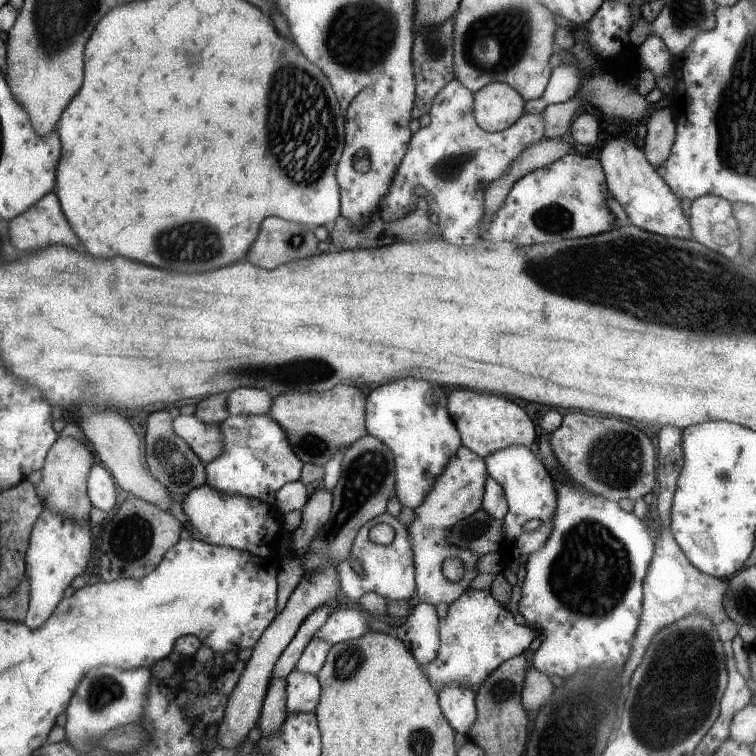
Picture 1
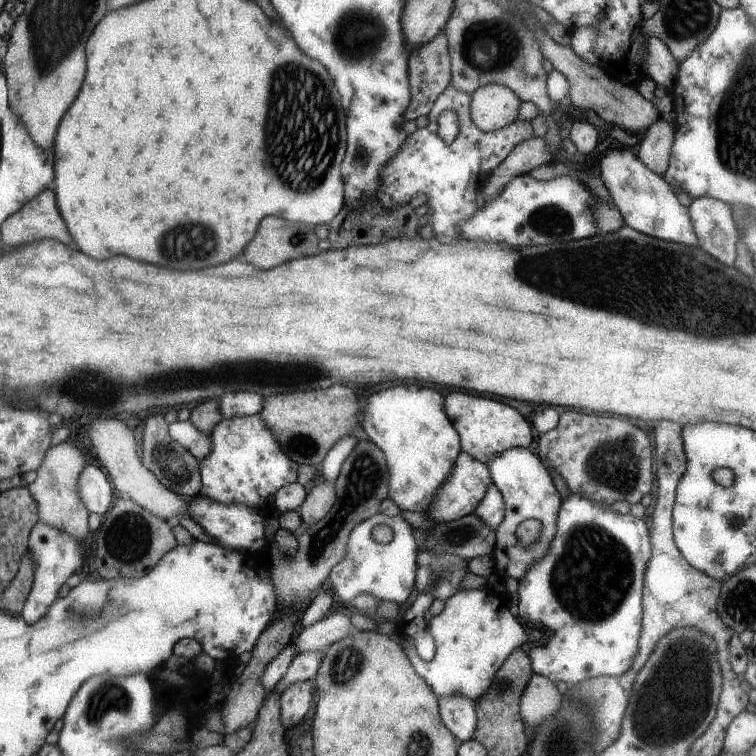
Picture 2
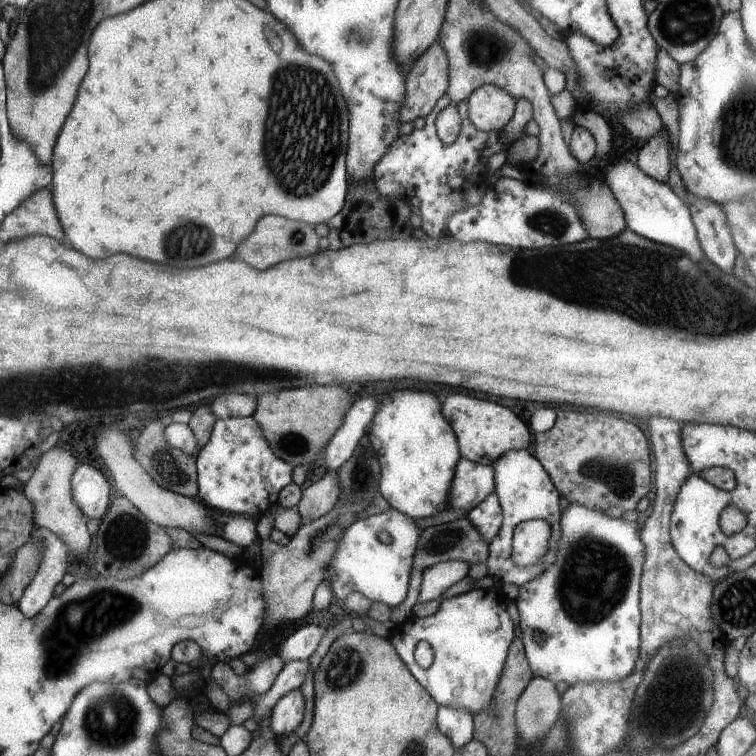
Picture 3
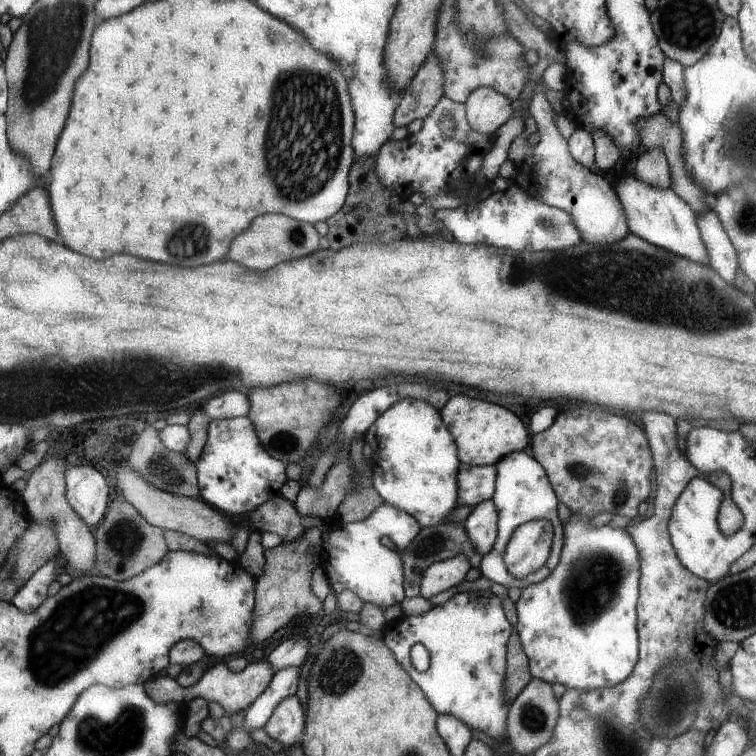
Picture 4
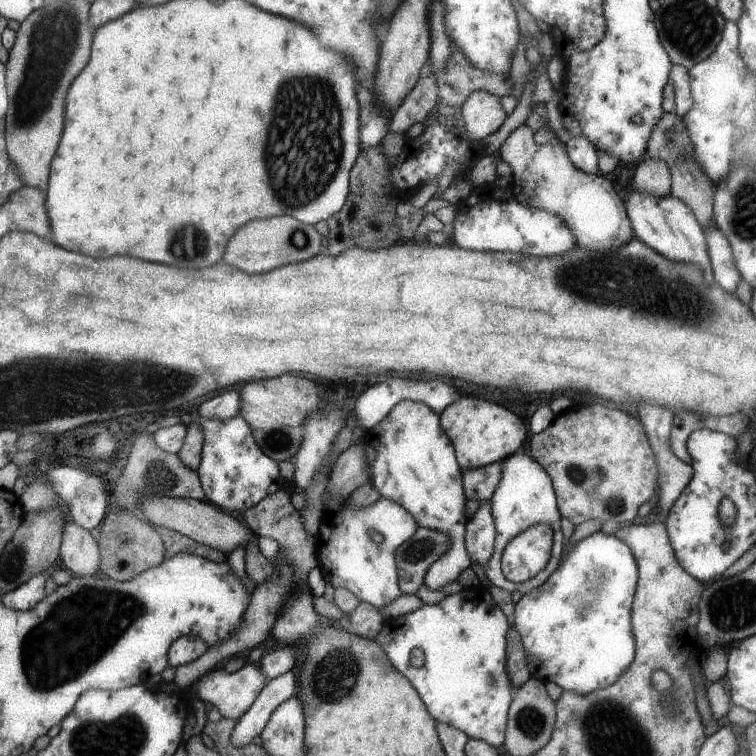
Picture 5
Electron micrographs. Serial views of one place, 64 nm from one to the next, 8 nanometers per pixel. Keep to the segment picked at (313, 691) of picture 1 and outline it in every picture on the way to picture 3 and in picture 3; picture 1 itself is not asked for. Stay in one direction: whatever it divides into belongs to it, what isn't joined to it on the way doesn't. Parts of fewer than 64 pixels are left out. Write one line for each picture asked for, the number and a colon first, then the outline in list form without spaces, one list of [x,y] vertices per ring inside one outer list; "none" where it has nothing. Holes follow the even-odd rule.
2: [[[313,678],[295,682],[289,688],[285,688],[285,692],[281,694],[281,718],[279,718],[283,730],[291,730],[305,718],[309,704],[315,700],[315,694],[317,684],[313,682]]]
3: [[[295,688],[291,692],[287,692],[285,696],[281,696],[273,710],[271,710],[271,732],[273,734],[285,734],[285,732],[293,732],[303,718],[303,696],[301,690]]]

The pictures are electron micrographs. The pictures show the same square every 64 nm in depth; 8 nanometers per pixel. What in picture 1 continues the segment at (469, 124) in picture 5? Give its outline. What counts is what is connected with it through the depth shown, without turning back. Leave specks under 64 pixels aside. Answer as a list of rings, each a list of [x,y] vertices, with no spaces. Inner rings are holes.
[[[493,82],[475,92],[473,118],[489,134],[507,130],[525,114],[523,96],[505,82]]]

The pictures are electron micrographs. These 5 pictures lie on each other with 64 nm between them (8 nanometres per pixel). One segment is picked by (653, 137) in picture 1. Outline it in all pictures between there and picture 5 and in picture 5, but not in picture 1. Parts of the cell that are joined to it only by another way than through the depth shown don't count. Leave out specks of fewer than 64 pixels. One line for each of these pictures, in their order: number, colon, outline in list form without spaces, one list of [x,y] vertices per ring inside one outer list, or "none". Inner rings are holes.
2: [[[661,116],[643,132],[641,144],[635,146],[637,158],[657,176],[663,176],[665,168],[669,166],[671,148],[675,140],[675,130],[669,126]]]
3: [[[661,132],[653,134],[637,152],[635,164],[643,174],[649,178],[667,184],[667,172],[669,172],[669,136],[663,136]]]
4: [[[651,148],[643,152],[635,162],[635,178],[649,182],[651,186],[665,190],[671,184],[671,166],[667,162],[667,156],[661,148]]]
5: [[[651,158],[651,160],[641,160],[635,164],[635,176],[633,176],[633,186],[637,192],[653,194],[657,198],[665,198],[671,192],[671,174],[667,168],[667,162],[661,158]]]

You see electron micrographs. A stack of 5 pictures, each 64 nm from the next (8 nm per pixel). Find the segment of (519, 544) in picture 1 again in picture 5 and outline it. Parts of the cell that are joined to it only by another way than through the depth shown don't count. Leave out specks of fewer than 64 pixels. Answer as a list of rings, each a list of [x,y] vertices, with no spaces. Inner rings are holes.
[[[515,452],[513,456],[505,458],[501,462],[501,478],[499,478],[499,484],[495,488],[495,492],[491,494],[491,514],[493,514],[493,522],[495,522],[495,546],[493,546],[493,554],[491,558],[485,562],[483,566],[483,572],[489,580],[489,584],[501,588],[501,590],[507,590],[509,594],[513,590],[521,592],[521,594],[529,594],[531,590],[535,590],[537,586],[541,586],[561,564],[561,550],[565,548],[565,538],[561,536],[561,528],[559,528],[559,520],[561,520],[561,514],[559,514],[559,508],[557,508],[557,496],[555,496],[555,490],[553,490],[553,484],[551,484],[551,478],[549,474],[541,468],[541,464],[537,464],[533,458],[525,456],[523,452]],[[533,524],[549,524],[553,528],[553,548],[551,548],[551,558],[549,562],[545,564],[545,568],[541,572],[537,572],[533,578],[521,582],[521,584],[515,584],[515,582],[509,582],[503,572],[501,572],[501,554],[507,546],[507,542],[517,536],[519,532],[523,532],[525,528],[533,526]]]

